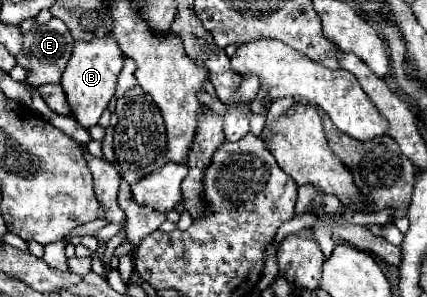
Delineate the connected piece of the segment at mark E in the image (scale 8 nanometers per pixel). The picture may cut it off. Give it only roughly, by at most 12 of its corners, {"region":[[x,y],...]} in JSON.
{"region":[[61,19],[23,35],[27,83],[59,83],[73,37]]}

